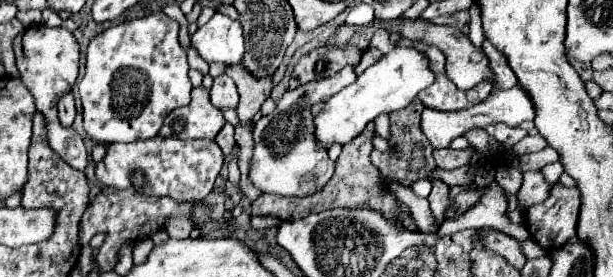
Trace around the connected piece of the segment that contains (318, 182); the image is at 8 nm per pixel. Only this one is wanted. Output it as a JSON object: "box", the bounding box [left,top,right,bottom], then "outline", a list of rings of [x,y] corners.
{"box":[249,67,357,197],"outline":[[[343,67],[341,71],[337,71],[337,75],[331,75],[331,77],[313,81],[313,83],[299,85],[297,89],[287,91],[277,101],[277,107],[269,115],[263,115],[255,123],[255,129],[253,129],[255,149],[253,149],[253,157],[251,157],[251,165],[249,165],[249,179],[253,181],[253,185],[259,191],[263,191],[263,193],[277,193],[277,195],[305,197],[305,195],[313,195],[315,191],[319,191],[331,179],[331,175],[335,171],[335,163],[329,159],[327,149],[321,147],[321,143],[317,143],[317,139],[313,141],[313,115],[311,115],[311,107],[317,101],[325,101],[325,99],[333,97],[335,93],[339,93],[343,87],[347,87],[355,79],[357,79],[355,67]]]}

